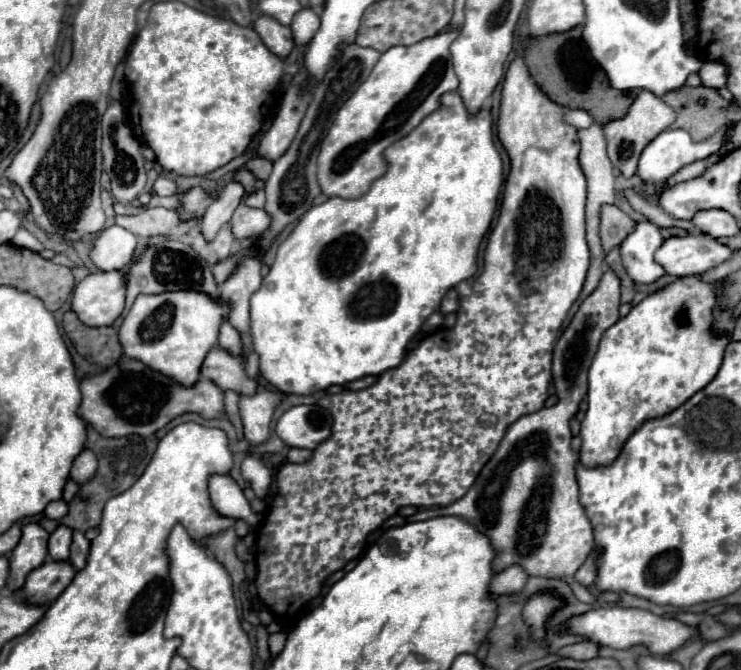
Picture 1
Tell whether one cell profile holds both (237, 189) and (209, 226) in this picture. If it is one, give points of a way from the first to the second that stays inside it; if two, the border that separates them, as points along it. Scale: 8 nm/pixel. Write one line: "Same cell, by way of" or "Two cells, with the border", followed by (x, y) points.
Same cell, by way of (221, 208)

